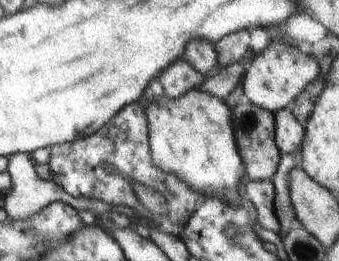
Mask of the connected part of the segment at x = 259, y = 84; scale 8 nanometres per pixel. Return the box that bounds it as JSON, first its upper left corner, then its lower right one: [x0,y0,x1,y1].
[243,41,320,115]

